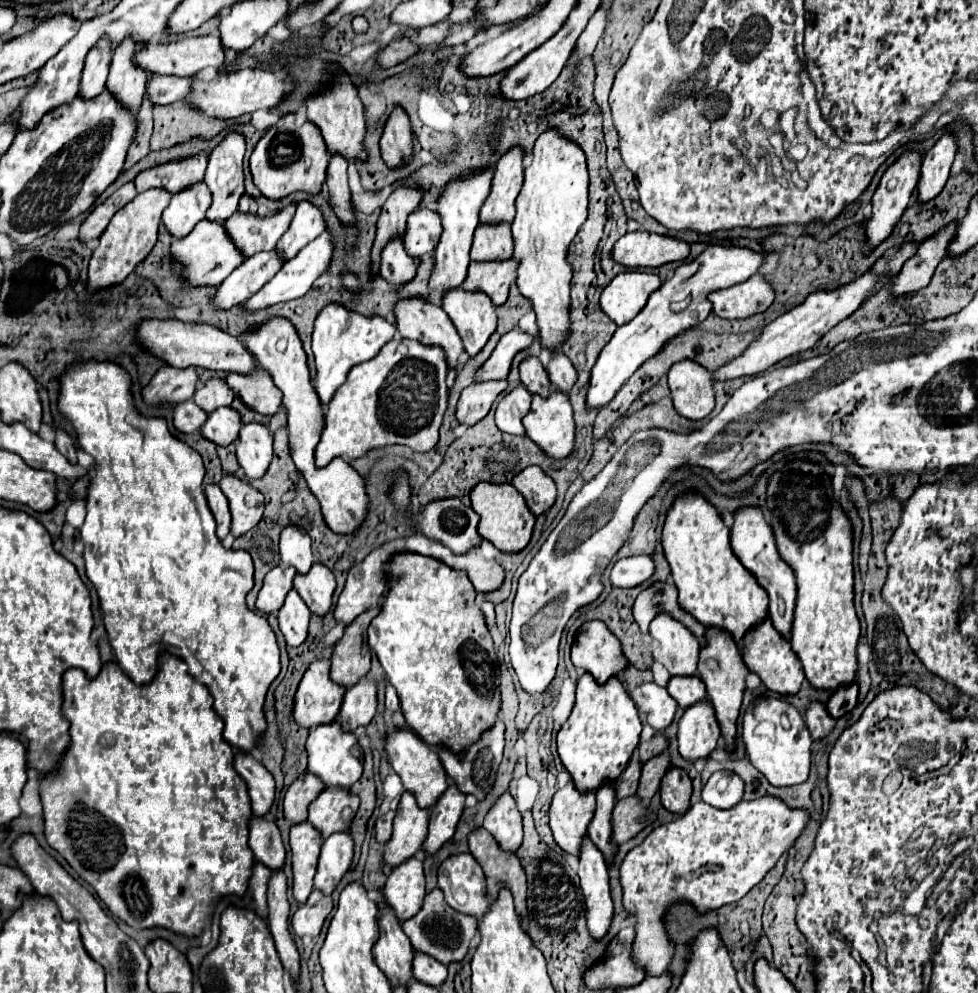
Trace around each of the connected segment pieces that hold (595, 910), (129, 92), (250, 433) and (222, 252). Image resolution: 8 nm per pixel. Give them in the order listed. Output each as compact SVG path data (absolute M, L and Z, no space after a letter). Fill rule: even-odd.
M590 836L582 840L582 856L580 856L580 886L588 906L588 930L594 938L602 938L610 926L612 918L612 900L608 886L608 868L600 850L594 846Z
M126 40L126 44L118 44L112 56L106 86L124 106L136 114L142 104L148 72L142 72L138 64L134 64L134 48L142 48L142 44L130 44L130 40Z
M244 424L236 446L238 462L244 476L252 482L268 472L272 460L272 436L264 424Z
M200 220L194 230L184 236L184 240L172 240L172 258L184 266L184 276L192 286L214 286L220 284L234 268L244 262L242 252L234 248L230 236L226 236L224 224L214 224L214 220Z

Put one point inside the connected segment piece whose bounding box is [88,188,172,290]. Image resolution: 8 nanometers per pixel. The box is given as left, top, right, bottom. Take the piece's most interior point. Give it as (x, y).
(131, 234)

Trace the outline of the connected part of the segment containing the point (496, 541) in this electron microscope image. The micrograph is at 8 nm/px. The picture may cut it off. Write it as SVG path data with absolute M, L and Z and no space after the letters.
M476 484L470 492L470 500L474 512L480 516L480 536L490 540L494 546L506 552L520 552L530 542L534 514L526 508L526 502L512 484Z

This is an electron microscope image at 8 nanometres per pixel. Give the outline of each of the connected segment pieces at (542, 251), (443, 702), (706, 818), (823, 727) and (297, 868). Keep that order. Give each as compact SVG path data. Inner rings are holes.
M546 128L534 144L532 164L526 166L524 186L516 198L516 218L512 222L514 236L514 258L520 260L516 284L520 292L532 302L540 336L546 348L560 348L562 340L568 334L568 304L570 304L570 278L572 270L566 262L568 244L576 236L578 228L586 222L588 216L588 172L586 172L586 156L574 140L566 140L562 132L554 132L554 128Z
M412 552L394 554L386 562L384 580L388 590L382 596L380 614L368 628L368 644L376 652L388 682L398 692L408 726L430 746L446 744L454 748L454 752L466 750L494 724L500 708L500 670L496 666L492 636L482 610L476 606L474 586L466 572L458 572L440 560Z
M762 796L756 800L742 800L734 808L720 810L704 800L690 804L690 808L678 816L676 820L654 828L642 844L632 848L622 864L620 864L620 884L624 892L624 908L634 918L634 944L632 944L632 960L642 966L646 976L662 976L670 964L674 948L668 942L668 936L662 926L662 914L676 900L690 900L700 912L710 908L720 908L724 904L738 902L746 896L764 876L772 870L782 856L782 852L790 850L796 838L802 834L806 824L810 822L810 814L806 808L794 810L782 798Z
M812 700L804 712L806 726L812 734L812 738L824 738L834 728L834 718L830 712L826 712L826 704L820 700Z
M300 822L290 828L290 848L292 848L292 874L294 874L294 886L292 894L298 904L304 904L314 890L312 878L316 872L320 846L322 846L320 832L308 824Z

